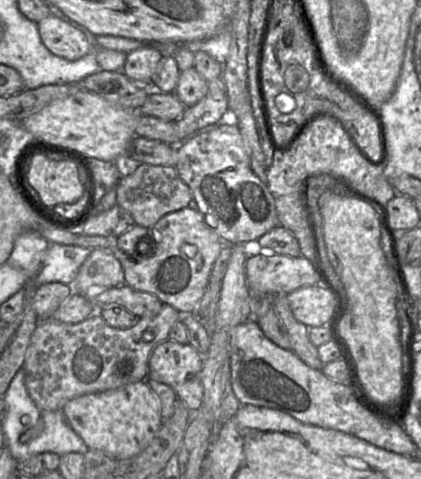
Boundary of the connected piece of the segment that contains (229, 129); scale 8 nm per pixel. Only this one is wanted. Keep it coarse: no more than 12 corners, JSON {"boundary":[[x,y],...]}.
{"boundary":[[237,119],[176,146],[175,168],[224,243],[279,224]]}

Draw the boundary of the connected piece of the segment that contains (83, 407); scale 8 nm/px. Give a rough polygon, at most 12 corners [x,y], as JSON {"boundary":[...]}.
{"boundary":[[147,381],[62,408],[89,449],[137,456],[163,422]]}

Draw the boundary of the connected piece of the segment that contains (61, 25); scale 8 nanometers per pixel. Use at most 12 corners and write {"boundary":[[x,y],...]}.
{"boundary":[[57,15],[37,25],[43,44],[74,61],[92,50],[86,35]]}

